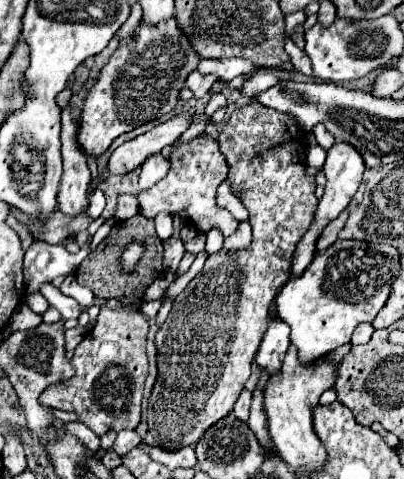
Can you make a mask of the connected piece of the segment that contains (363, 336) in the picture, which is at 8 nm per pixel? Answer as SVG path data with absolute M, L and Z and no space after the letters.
M358 325L354 335L352 335L352 345L360 345L360 343L368 343L370 337L374 333L374 327L372 325Z

